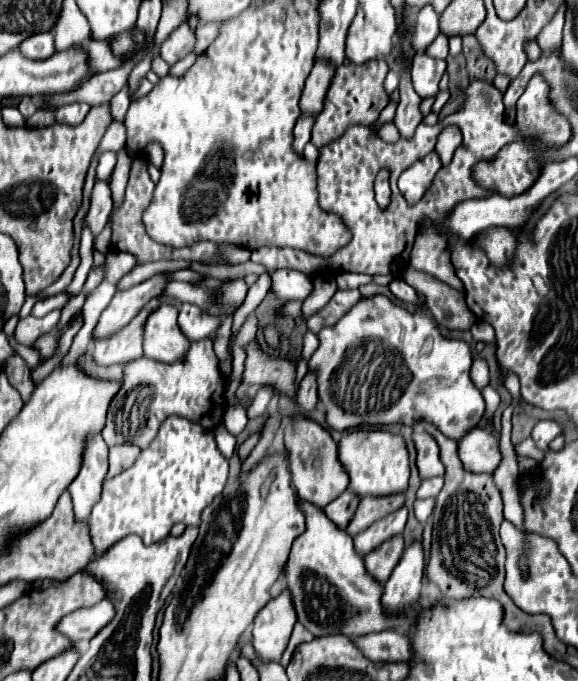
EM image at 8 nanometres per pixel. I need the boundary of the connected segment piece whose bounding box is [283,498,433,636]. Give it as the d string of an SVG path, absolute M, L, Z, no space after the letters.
M297 498L301 512L305 512L305 532L295 538L291 546L291 554L287 566L283 568L283 576L287 588L291 592L291 600L297 612L299 622L313 634L313 636L327 636L327 634L345 634L345 636L359 636L369 632L381 630L409 630L411 622L415 620L421 608L431 608L427 596L421 596L419 602L401 616L387 616L381 610L381 584L367 576L363 566L363 558L353 552L353 538L331 524L321 508L311 502Z

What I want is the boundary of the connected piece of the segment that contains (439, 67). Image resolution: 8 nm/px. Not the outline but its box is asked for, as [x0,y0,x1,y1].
[411,54,447,98]

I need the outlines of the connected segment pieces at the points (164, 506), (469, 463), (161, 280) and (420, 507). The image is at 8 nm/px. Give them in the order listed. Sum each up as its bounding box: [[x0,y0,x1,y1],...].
[[89,416,229,556],[459,428,501,472],[93,274,167,340],[415,498,435,524]]

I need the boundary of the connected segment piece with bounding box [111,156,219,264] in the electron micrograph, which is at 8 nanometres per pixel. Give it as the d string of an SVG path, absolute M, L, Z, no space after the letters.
M135 156L133 164L131 164L131 176L129 176L127 192L125 192L125 202L113 214L113 240L111 240L113 246L121 252L135 254L139 264L155 262L155 260L195 260L195 262L201 262L201 264L213 264L215 258L217 258L217 252L219 252L217 244L195 244L191 248L173 248L173 246L159 244L151 236L147 236L145 224L143 224L143 212L153 198L153 190L155 190L155 184L147 174L147 166L145 166L143 156Z

